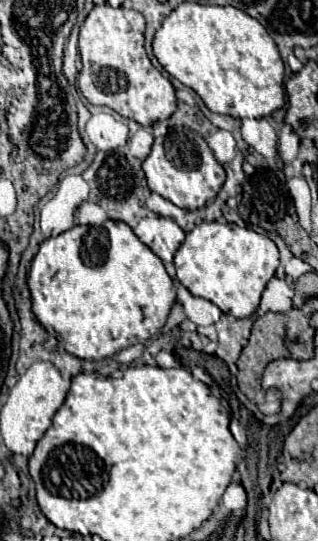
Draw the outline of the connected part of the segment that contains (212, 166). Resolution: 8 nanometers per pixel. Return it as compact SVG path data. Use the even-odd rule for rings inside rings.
M175 127L163 137L155 137L149 157L143 161L143 171L149 183L149 189L169 199L181 209L201 209L207 201L215 199L225 181L225 169L215 159L213 151L199 133L191 129ZM173 131L173 133L171 133Z

